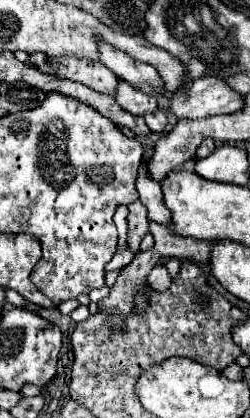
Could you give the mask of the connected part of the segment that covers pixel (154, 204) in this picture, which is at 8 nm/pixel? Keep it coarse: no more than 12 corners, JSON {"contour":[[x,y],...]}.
{"contour":[[139,166],[137,192],[149,220],[169,226],[161,184],[149,180]]}

